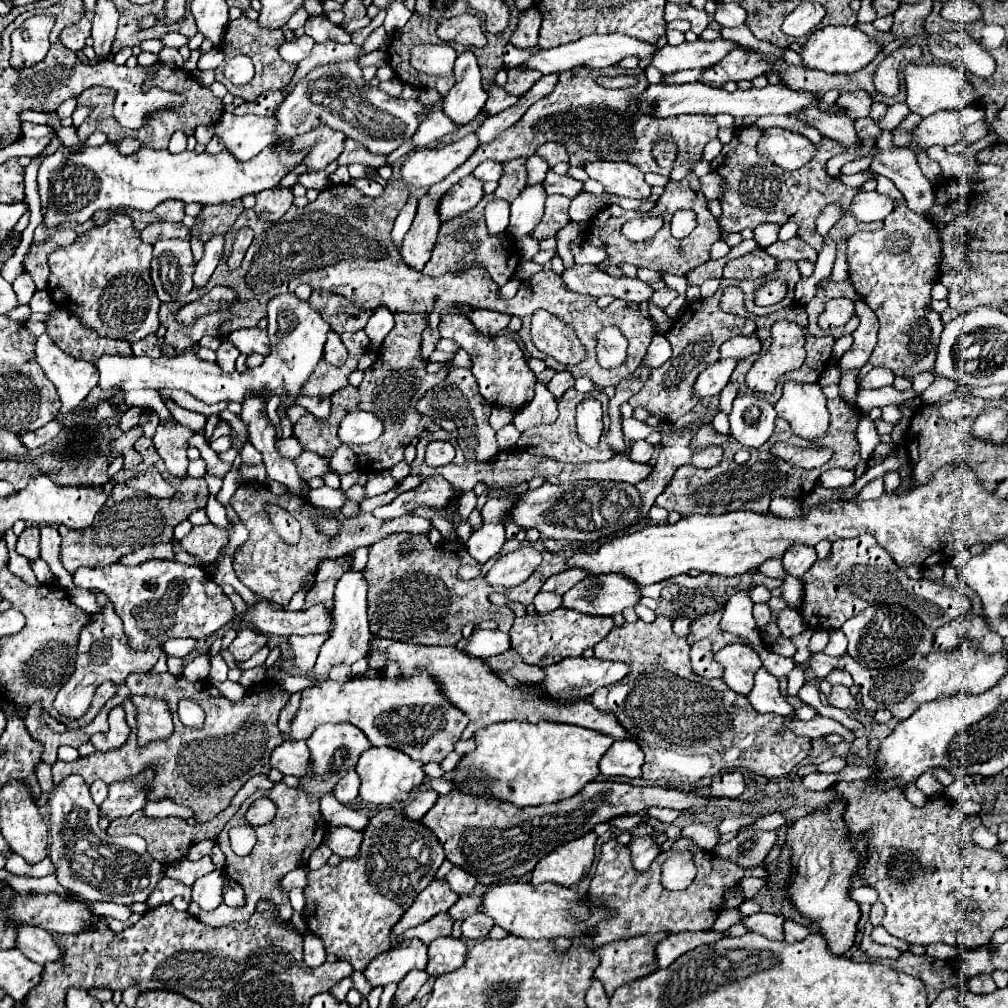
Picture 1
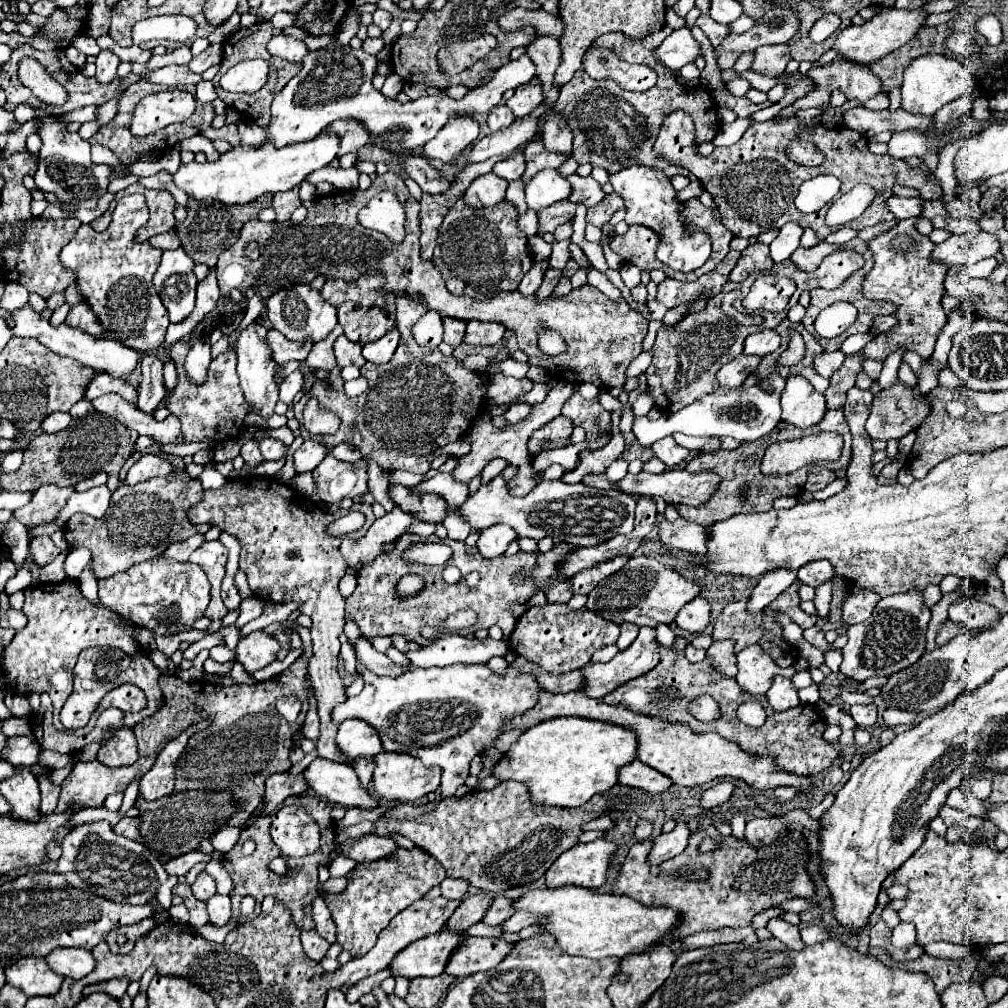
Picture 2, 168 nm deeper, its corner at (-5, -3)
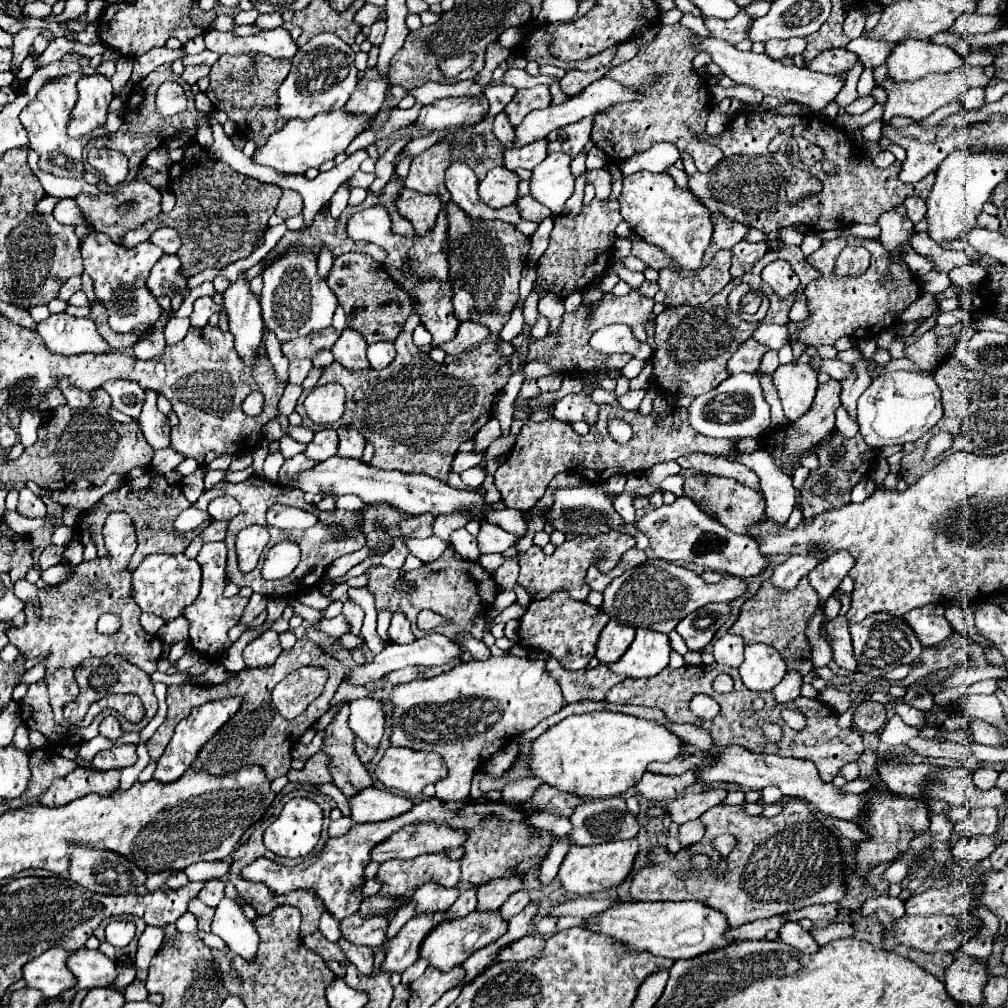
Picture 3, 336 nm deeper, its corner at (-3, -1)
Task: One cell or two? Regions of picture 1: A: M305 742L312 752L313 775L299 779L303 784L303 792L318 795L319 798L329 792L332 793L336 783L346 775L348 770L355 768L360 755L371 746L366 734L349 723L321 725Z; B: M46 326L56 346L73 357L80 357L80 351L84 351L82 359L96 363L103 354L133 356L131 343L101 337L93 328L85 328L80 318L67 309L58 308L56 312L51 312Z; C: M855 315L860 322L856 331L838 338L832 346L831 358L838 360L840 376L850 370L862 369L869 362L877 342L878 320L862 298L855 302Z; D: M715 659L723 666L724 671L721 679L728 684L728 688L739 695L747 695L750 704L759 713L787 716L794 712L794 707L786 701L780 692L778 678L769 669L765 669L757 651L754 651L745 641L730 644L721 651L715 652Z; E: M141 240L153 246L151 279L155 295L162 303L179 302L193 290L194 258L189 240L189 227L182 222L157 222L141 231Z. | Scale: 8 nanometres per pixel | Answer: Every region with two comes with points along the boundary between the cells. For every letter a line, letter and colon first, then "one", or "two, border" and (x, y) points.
A: one
B: one
C: two, border (851, 334), (853, 342), (839, 360)
D: two, border (762, 665), (754, 673), (753, 686), (748, 695)
E: two, border (188, 240), (186, 238), (167, 238), (157, 240), (152, 245)

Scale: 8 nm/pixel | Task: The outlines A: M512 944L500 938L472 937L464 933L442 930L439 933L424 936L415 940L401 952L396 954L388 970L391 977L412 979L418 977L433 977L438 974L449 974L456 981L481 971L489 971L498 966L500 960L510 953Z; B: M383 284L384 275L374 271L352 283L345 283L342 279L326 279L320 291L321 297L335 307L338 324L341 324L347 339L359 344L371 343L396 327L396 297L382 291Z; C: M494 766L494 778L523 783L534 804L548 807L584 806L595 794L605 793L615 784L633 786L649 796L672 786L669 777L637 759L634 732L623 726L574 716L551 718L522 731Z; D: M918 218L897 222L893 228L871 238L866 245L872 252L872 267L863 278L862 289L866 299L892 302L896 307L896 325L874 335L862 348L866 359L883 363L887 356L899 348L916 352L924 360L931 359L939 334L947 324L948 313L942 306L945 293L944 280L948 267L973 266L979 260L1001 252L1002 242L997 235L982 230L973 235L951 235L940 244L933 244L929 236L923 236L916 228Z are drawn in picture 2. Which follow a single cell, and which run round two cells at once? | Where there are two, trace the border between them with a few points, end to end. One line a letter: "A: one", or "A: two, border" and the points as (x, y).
A: two, border (465, 934), (461, 938), (461, 943), (448, 957), (443, 969), (444, 972)
B: one
C: two, border (636, 758), (618, 768), (618, 783)
D: two, border (936, 245), (931, 253), (947, 267)

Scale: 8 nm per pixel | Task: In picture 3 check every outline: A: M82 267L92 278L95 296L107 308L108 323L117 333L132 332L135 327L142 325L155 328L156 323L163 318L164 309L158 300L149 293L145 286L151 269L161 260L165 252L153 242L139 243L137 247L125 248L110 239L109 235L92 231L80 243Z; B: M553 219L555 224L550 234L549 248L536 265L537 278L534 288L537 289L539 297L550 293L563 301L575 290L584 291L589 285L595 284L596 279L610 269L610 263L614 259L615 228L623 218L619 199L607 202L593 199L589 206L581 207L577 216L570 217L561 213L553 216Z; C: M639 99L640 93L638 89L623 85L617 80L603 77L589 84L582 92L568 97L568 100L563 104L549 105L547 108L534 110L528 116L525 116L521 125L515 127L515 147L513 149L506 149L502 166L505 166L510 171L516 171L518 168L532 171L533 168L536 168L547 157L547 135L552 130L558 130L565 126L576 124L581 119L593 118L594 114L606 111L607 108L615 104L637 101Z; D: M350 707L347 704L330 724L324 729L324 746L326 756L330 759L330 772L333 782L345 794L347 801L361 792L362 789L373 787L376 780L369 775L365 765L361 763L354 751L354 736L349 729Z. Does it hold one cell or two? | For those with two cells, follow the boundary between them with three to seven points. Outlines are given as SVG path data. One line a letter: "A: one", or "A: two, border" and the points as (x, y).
A: one
B: one
C: two, border (546, 137), (542, 136), (521, 147), (515, 147)
D: one

